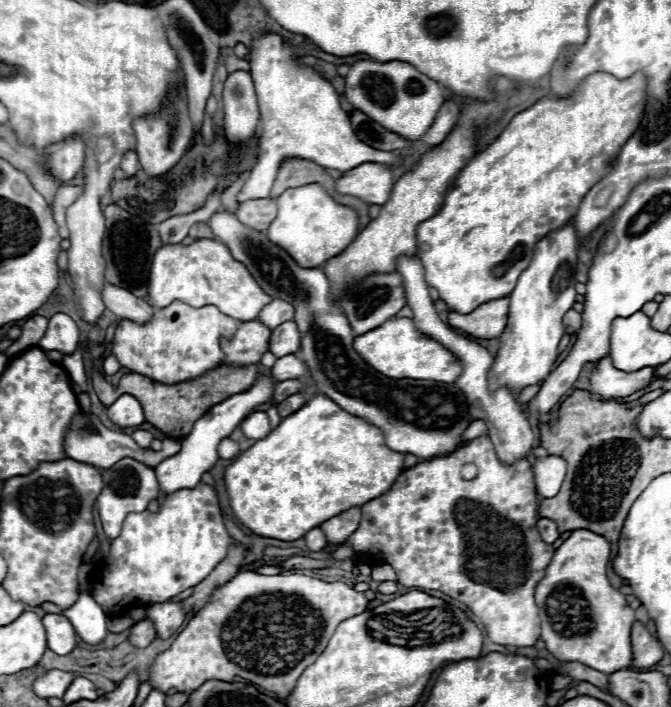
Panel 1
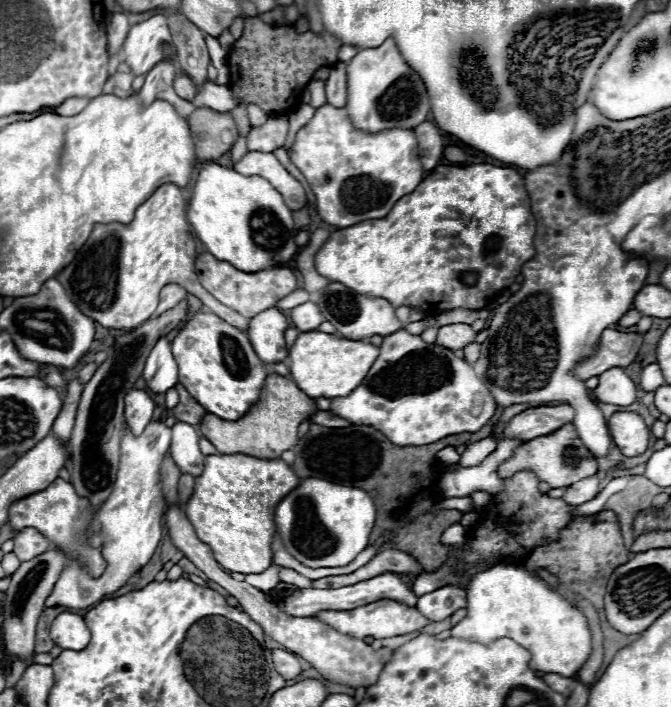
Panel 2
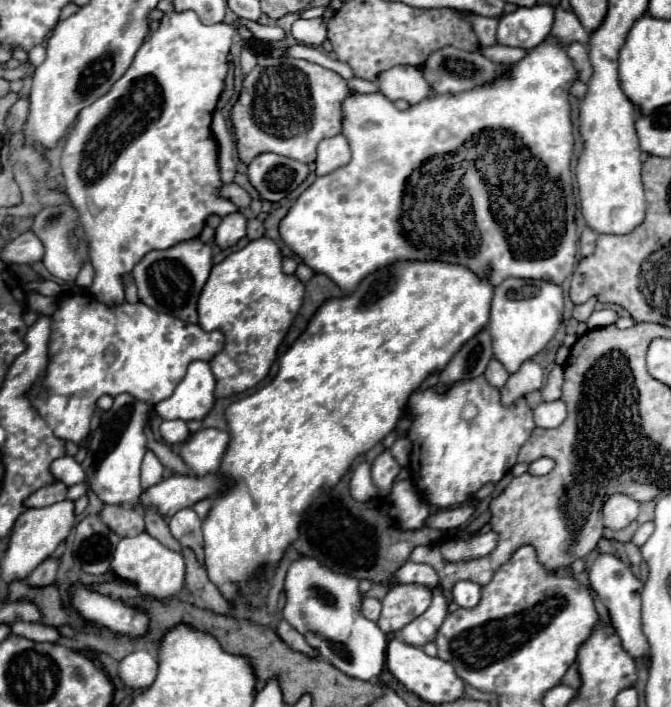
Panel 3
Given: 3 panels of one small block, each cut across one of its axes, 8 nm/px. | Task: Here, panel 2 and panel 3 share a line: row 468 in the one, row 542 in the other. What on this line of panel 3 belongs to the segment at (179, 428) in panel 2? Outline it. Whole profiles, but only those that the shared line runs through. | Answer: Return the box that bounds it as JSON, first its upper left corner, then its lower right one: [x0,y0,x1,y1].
[170,508,204,564]

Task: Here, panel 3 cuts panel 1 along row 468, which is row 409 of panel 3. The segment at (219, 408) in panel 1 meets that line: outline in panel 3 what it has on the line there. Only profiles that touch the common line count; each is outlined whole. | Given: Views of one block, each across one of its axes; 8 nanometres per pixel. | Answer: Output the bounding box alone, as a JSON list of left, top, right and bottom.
[154,360,216,420]

